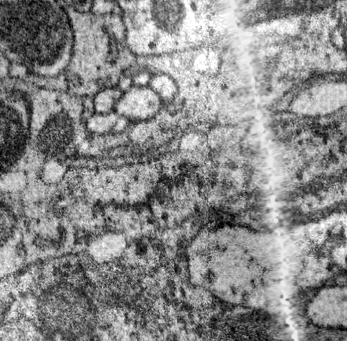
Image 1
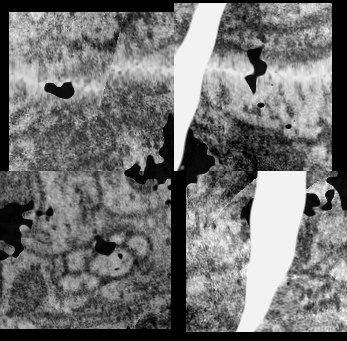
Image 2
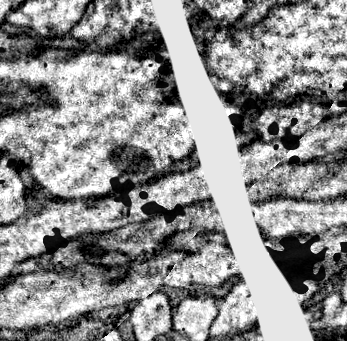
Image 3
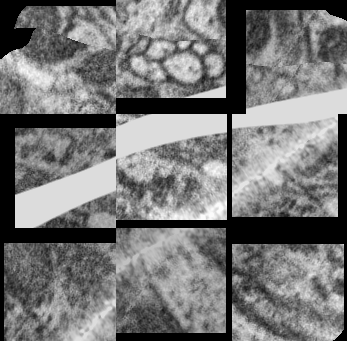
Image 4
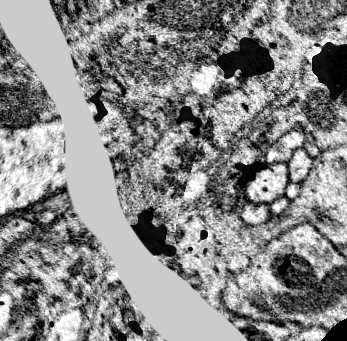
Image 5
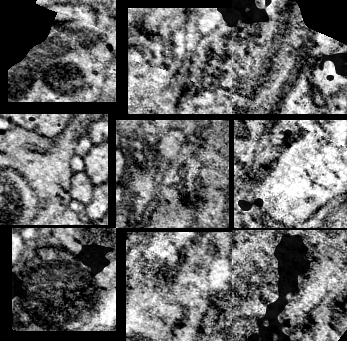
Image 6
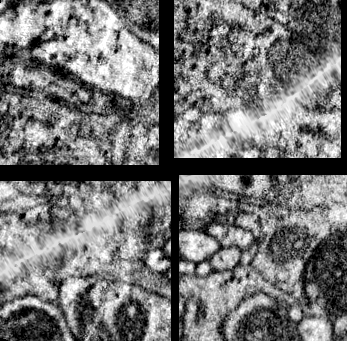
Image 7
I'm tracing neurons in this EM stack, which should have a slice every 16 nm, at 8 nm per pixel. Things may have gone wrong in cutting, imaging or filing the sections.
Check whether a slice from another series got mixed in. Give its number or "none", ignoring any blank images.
3

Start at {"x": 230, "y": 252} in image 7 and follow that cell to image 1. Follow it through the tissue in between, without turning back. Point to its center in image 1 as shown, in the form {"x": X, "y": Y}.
{"x": 105, "y": 102}

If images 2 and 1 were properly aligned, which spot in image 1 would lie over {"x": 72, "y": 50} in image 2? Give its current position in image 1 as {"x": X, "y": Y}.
{"x": 95, "y": 210}

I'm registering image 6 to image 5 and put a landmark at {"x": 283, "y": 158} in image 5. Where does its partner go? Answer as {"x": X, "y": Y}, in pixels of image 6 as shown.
{"x": 97, "y": 188}

